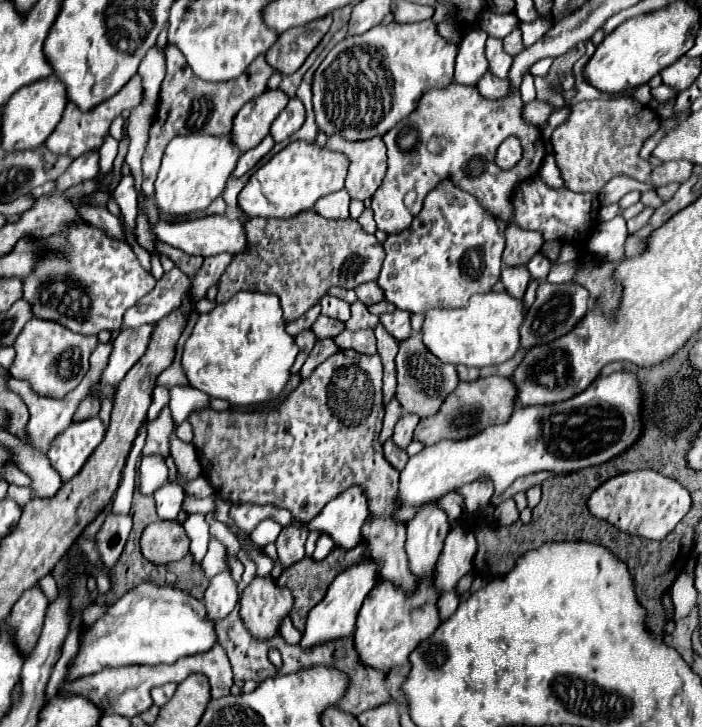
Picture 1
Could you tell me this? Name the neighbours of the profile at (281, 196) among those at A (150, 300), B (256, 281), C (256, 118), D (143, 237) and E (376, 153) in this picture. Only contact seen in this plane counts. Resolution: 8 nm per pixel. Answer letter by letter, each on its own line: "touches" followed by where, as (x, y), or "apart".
A: apart
B: touches (279, 217)
C: apart
D: apart
E: touches (340, 153)

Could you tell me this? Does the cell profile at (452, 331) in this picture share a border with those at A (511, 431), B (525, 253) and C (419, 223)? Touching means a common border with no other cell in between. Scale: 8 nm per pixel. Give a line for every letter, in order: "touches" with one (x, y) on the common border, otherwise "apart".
A: apart
B: apart
C: touches (457, 307)

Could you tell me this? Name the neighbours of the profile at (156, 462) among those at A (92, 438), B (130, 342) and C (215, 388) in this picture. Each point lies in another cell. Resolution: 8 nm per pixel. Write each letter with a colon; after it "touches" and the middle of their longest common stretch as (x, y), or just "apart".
A: apart
B: apart
C: apart

